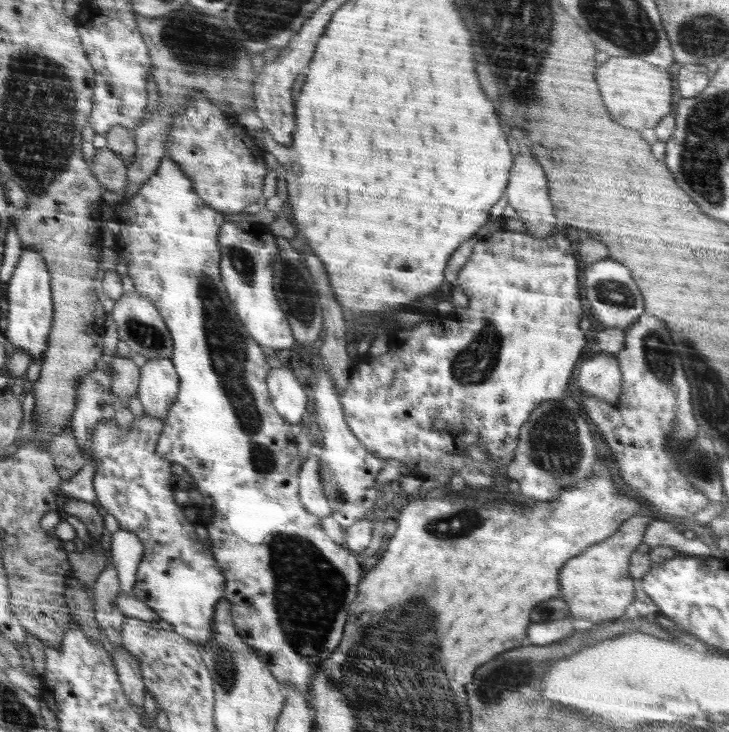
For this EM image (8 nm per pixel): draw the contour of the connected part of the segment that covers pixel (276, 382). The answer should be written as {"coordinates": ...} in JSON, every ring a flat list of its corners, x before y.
{"coordinates":[[287,368,271,369,266,383,276,413,290,425,299,425,309,408,307,388]]}

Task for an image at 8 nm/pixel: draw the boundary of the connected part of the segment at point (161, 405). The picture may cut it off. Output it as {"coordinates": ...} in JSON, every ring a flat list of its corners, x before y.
{"coordinates":[[160,358,150,360,138,369,140,375,137,394,144,407,144,414,164,422,179,392,179,377,173,362,168,358]]}

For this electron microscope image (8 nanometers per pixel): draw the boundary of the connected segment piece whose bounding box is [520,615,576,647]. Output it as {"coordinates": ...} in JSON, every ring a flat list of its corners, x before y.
{"coordinates":[[572,615,564,617,563,620,554,620,553,622,544,623,532,623,528,626,526,638,520,642,522,646,527,647,534,644,550,644,560,640,560,638,566,638,570,634,574,634,574,620]]}

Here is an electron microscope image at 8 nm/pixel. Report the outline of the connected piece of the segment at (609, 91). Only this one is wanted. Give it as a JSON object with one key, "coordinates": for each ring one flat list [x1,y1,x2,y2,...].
{"coordinates":[[638,55,630,58,610,58,596,70,602,100,612,118,626,128,654,128,667,114,674,113,675,83,666,68,642,62]]}

